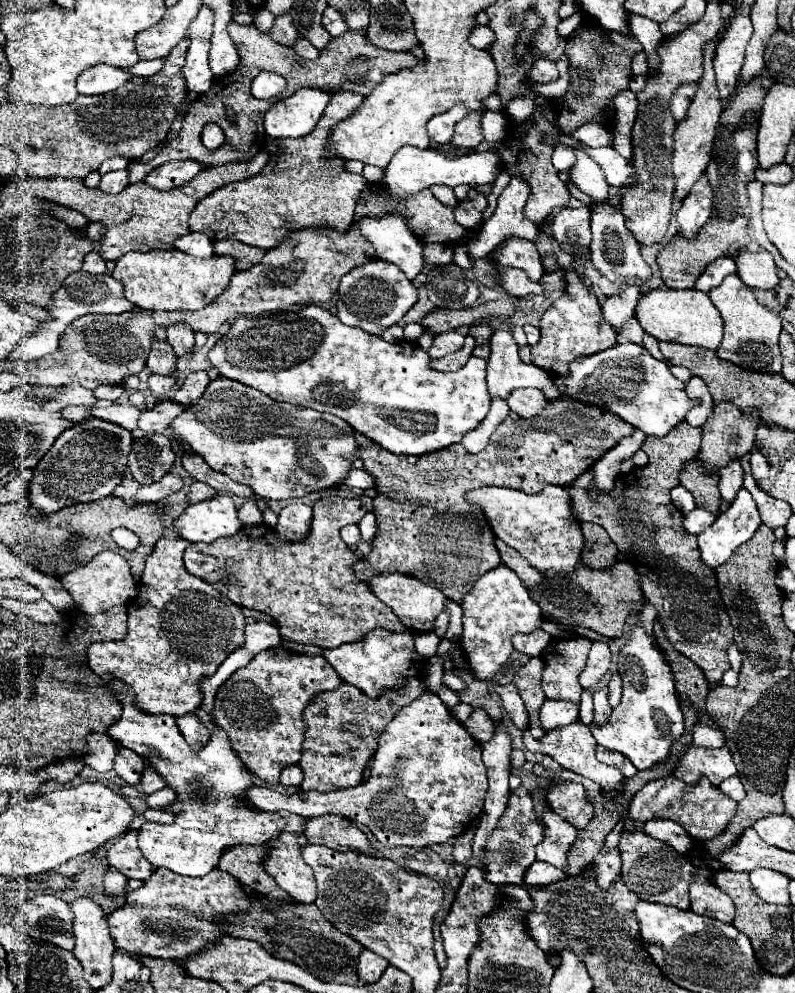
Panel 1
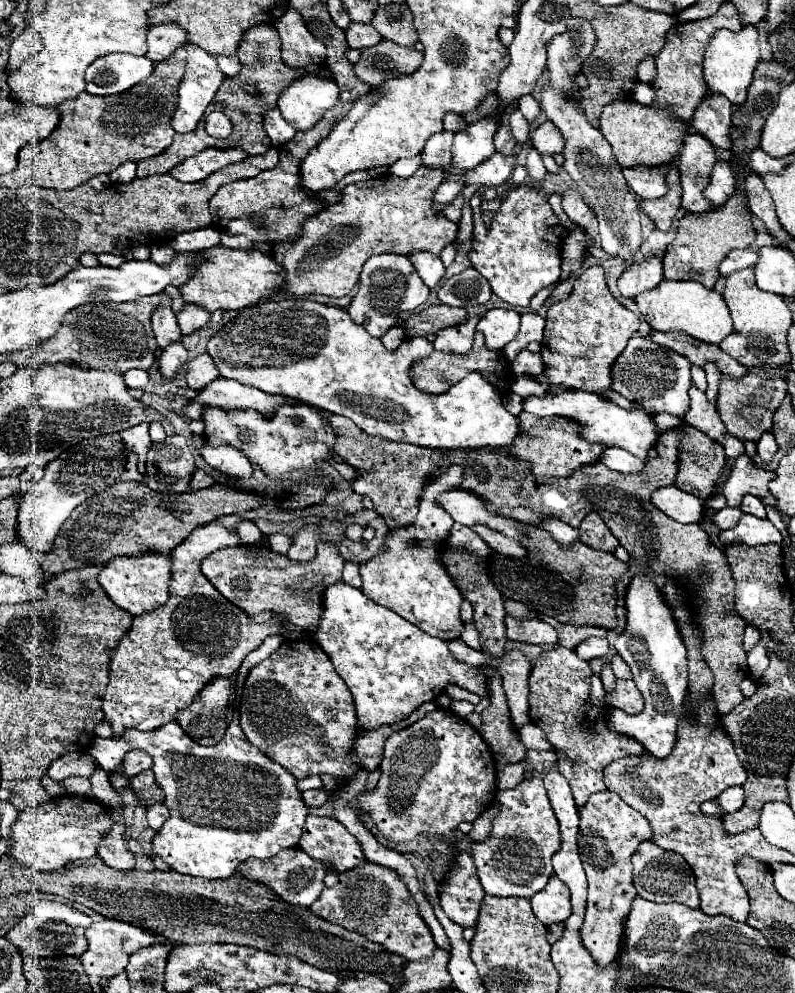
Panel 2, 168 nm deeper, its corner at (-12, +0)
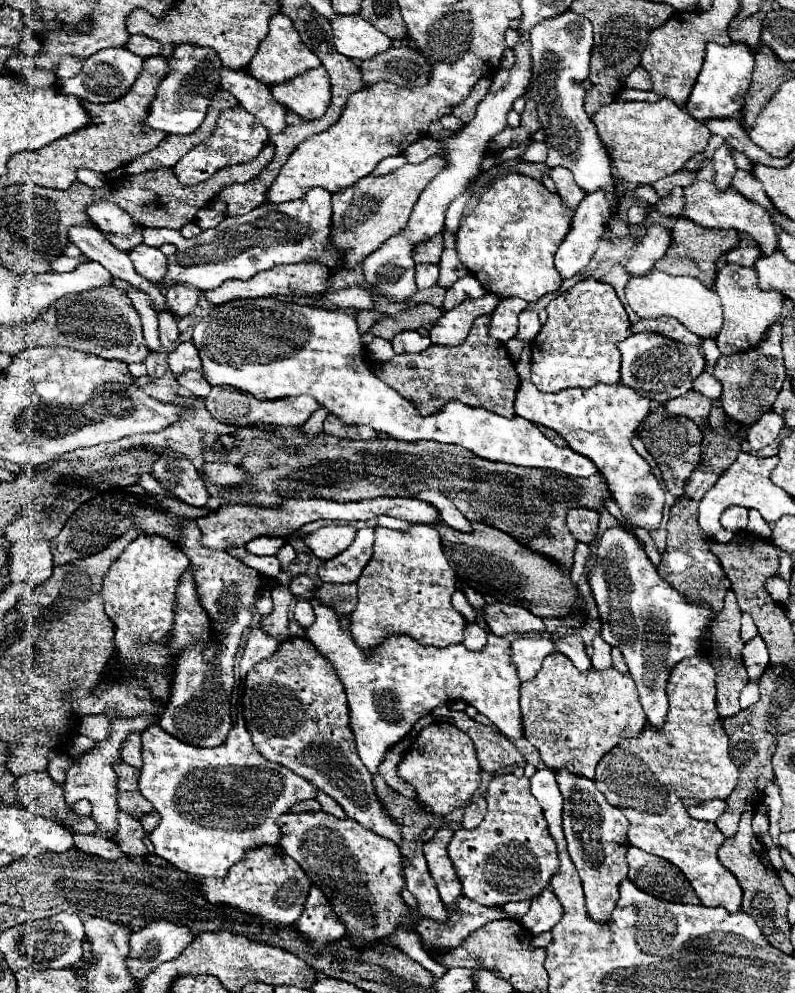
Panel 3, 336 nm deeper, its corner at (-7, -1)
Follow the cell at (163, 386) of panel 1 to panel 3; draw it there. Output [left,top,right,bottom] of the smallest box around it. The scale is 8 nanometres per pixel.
[159,311,179,349]

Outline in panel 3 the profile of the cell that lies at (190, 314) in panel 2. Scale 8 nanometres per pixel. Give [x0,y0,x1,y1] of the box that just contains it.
[165,285,199,317]

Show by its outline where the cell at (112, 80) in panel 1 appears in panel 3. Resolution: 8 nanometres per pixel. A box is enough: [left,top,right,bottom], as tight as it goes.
[57,49,143,103]

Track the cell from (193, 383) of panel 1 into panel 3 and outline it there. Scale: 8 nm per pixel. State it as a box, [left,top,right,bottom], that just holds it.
[169,341,201,377]

